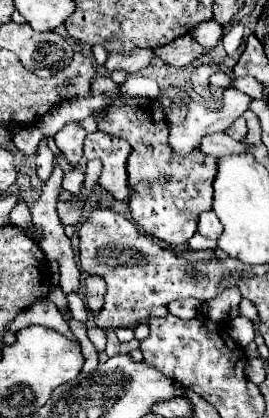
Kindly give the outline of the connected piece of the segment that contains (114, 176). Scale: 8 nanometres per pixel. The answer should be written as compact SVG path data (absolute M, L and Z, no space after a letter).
M93 132L85 138L83 156L87 160L99 158L103 162L99 184L113 194L115 200L129 202L129 182L127 182L127 158L131 148L117 136L109 136L105 132Z

